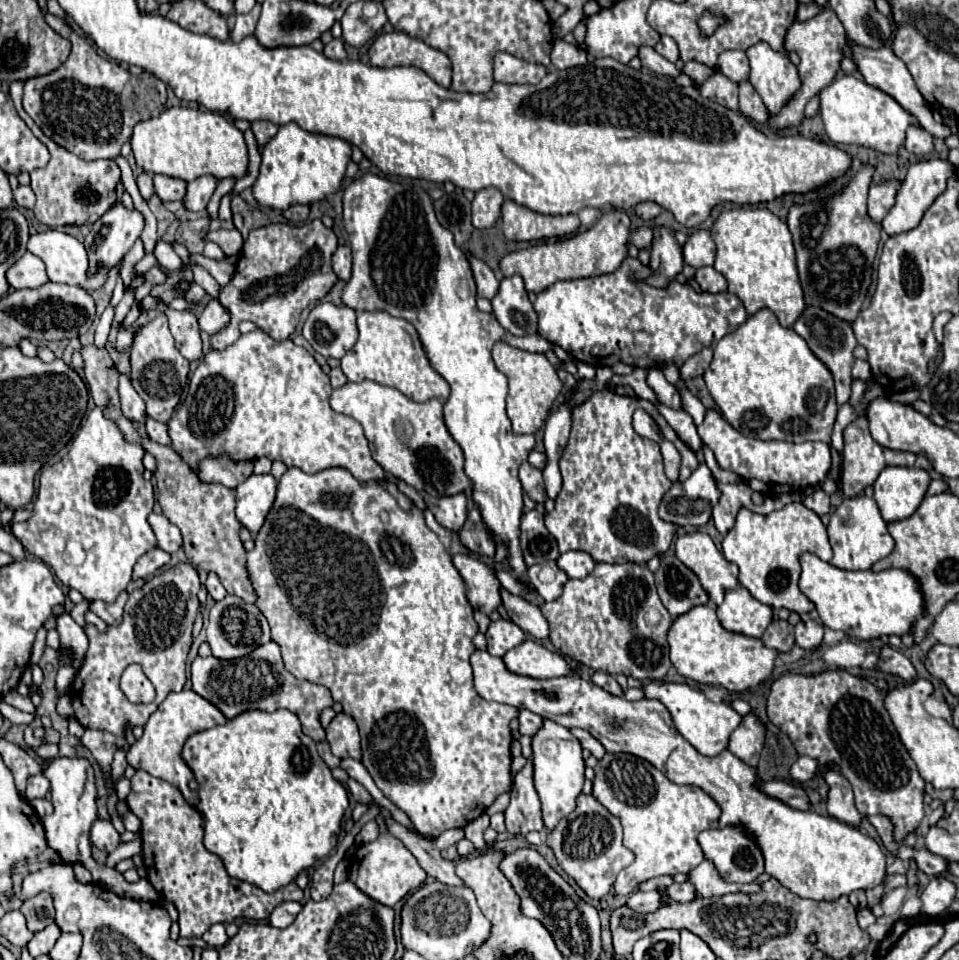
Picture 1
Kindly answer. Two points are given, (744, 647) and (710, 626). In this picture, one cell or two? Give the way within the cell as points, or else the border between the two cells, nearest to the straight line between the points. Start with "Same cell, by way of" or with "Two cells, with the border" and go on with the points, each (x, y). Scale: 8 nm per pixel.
Same cell, by way of (710, 634)

